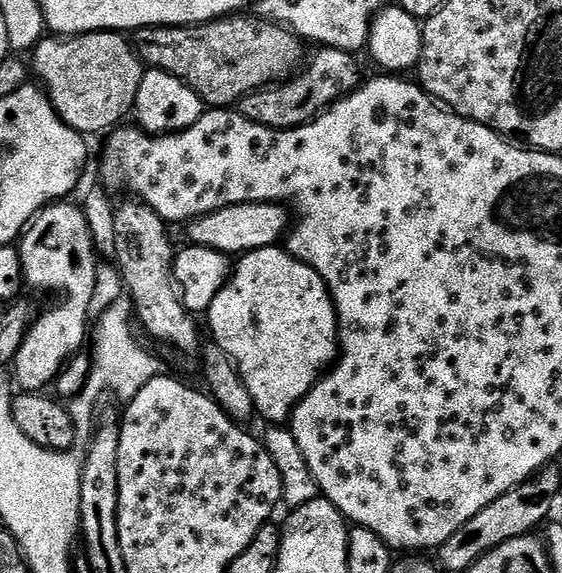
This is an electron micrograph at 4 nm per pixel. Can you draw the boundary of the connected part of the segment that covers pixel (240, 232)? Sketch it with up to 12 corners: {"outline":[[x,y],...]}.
{"outline":[[230,203],[191,219],[189,242],[241,257],[273,247],[291,212]]}

